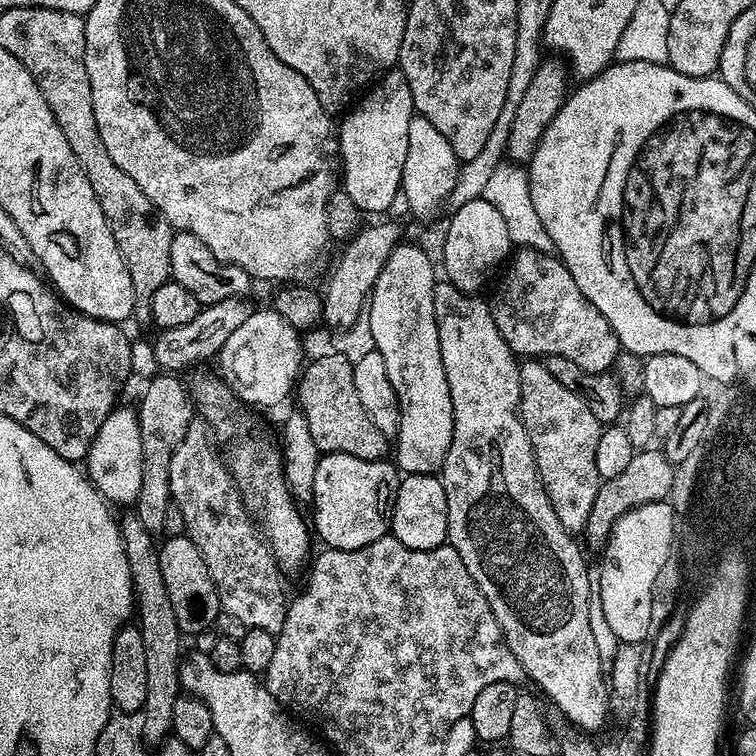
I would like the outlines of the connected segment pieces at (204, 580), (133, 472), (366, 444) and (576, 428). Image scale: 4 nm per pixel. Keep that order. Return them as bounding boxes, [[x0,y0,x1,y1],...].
[[159,535,222,637],[86,407,142,506],[298,350,390,459],[520,359,602,533]]

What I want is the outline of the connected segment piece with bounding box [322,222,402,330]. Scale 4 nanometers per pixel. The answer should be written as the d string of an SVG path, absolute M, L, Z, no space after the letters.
M384 222L376 224L368 228L363 227L358 233L349 239L346 247L337 266L322 294L324 301L323 314L325 325L334 328L333 330L347 329L355 324L357 319L361 317L367 296L371 293L373 286L377 282L378 274L382 272L382 268L386 264L386 259L389 258L393 250L401 243L400 236L402 234L401 226L396 222Z

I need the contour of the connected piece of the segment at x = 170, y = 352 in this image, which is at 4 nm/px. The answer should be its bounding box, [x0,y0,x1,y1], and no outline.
[152,296,254,374]

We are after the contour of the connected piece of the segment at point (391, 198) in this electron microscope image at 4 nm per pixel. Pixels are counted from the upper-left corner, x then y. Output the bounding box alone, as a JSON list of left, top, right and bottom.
[338,70,414,214]

